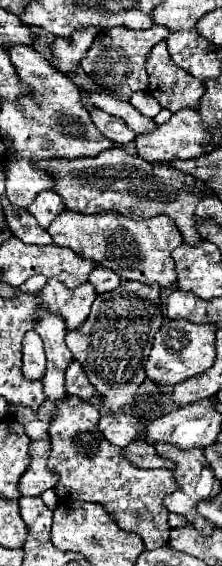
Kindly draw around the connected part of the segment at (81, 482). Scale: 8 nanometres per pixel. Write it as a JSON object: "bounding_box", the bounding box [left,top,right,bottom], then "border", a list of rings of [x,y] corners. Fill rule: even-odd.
{"bounding_box":[48,397,176,549],"border":[[[66,397],[62,399],[62,403],[58,405],[58,415],[52,419],[50,423],[50,441],[52,441],[52,451],[48,457],[48,467],[50,471],[60,475],[60,481],[56,485],[56,495],[64,501],[96,501],[100,503],[108,515],[116,521],[116,525],[122,531],[130,531],[130,533],[138,533],[144,541],[146,549],[158,549],[164,547],[168,543],[168,535],[170,535],[170,527],[168,527],[168,509],[162,505],[162,499],[166,495],[170,495],[172,491],[176,491],[176,481],[172,479],[172,471],[170,469],[152,469],[152,471],[142,471],[138,467],[134,467],[132,463],[128,463],[122,455],[120,455],[120,447],[110,445],[104,435],[100,435],[98,431],[98,419],[100,413],[98,409],[82,399],[76,397]]]}

